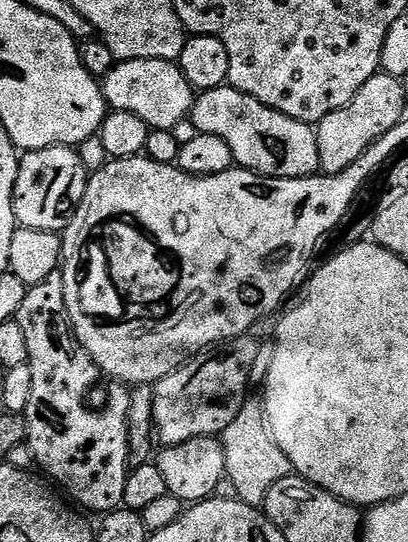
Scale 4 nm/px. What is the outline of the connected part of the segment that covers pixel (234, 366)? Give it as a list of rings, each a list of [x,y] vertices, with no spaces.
[[[252,336],[233,338],[229,342],[210,346],[156,382],[153,386],[153,429],[156,441],[162,447],[167,447],[196,438],[221,436],[245,404],[251,390],[251,368],[254,359],[262,352],[262,343]]]

